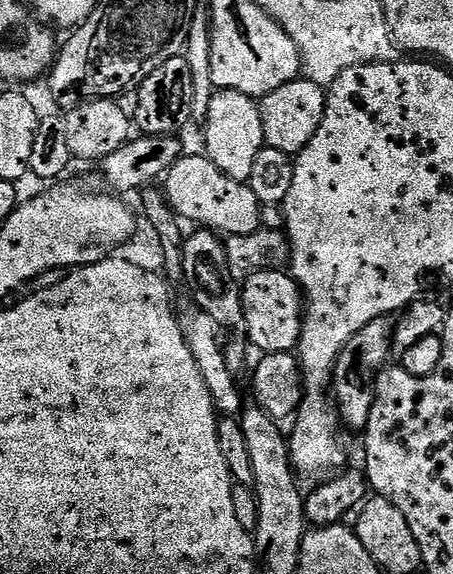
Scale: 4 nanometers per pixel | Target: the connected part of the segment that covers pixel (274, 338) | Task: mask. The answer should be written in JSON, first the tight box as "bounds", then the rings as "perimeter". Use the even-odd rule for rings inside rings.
{"bounds":[241,269,304,354],"perimeter":[[[260,269],[249,274],[246,286],[241,286],[243,317],[249,344],[259,354],[294,353],[302,334],[304,294],[297,281],[282,269]]]}

